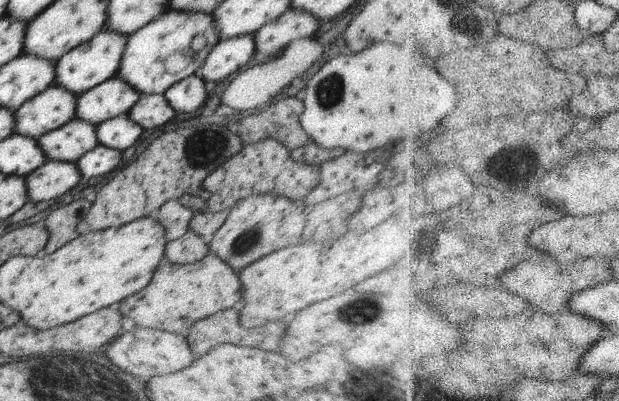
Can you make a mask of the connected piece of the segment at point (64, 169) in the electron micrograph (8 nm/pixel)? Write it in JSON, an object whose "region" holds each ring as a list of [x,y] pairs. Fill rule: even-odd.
{"region":[[[48,159],[25,177],[28,200],[48,202],[70,192],[83,176],[76,163]]]}

